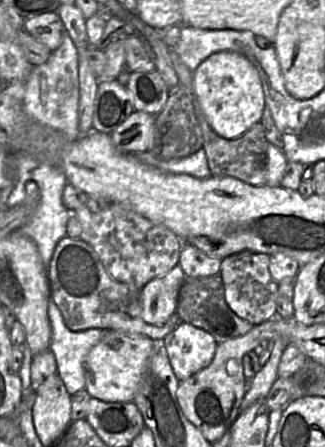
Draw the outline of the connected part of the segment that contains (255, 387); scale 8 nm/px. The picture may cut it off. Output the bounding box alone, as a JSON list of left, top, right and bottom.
[240,337,288,411]

